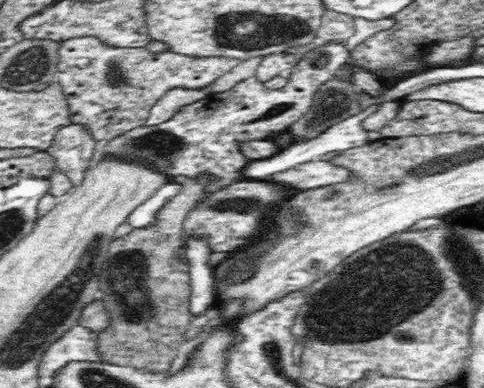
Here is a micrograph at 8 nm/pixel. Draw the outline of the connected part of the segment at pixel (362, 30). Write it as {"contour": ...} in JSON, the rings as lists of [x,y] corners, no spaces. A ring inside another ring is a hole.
{"contour":[[[352,17],[356,25],[356,35],[352,39],[346,39],[346,51],[348,51],[348,61],[340,67],[338,79],[340,83],[354,83],[354,61],[352,61],[352,51],[364,43],[368,37],[374,37],[380,31],[390,31],[396,25],[396,19],[378,19],[378,21],[368,21],[362,17]]]}

